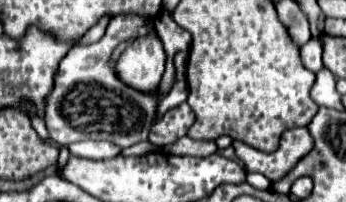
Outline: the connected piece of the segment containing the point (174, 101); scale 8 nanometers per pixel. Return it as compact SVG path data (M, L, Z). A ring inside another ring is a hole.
M177 81L177 83L173 85L173 89L169 91L169 95L161 101L161 105L159 105L159 115L157 115L157 117L161 117L167 109L181 105L185 99L187 99L187 83L185 83L185 81Z

